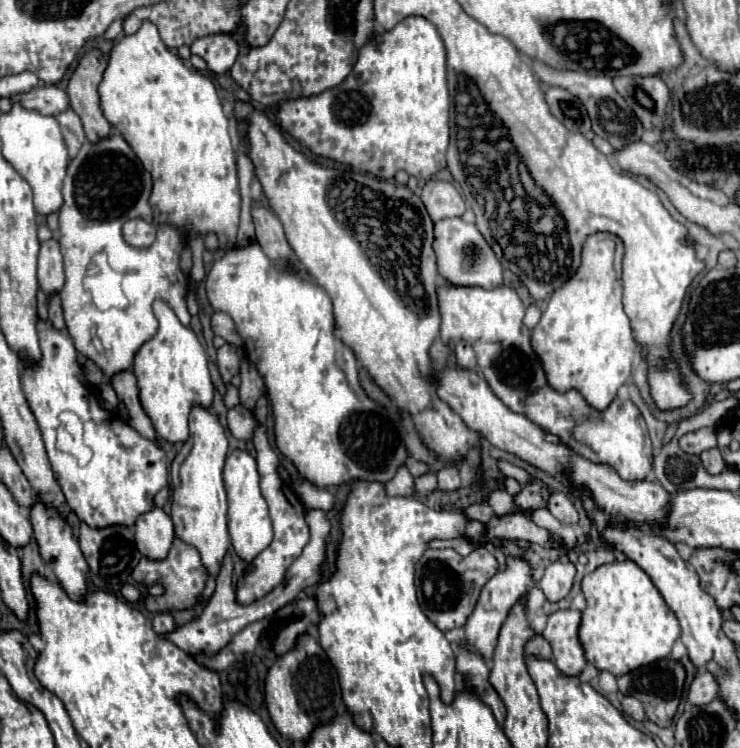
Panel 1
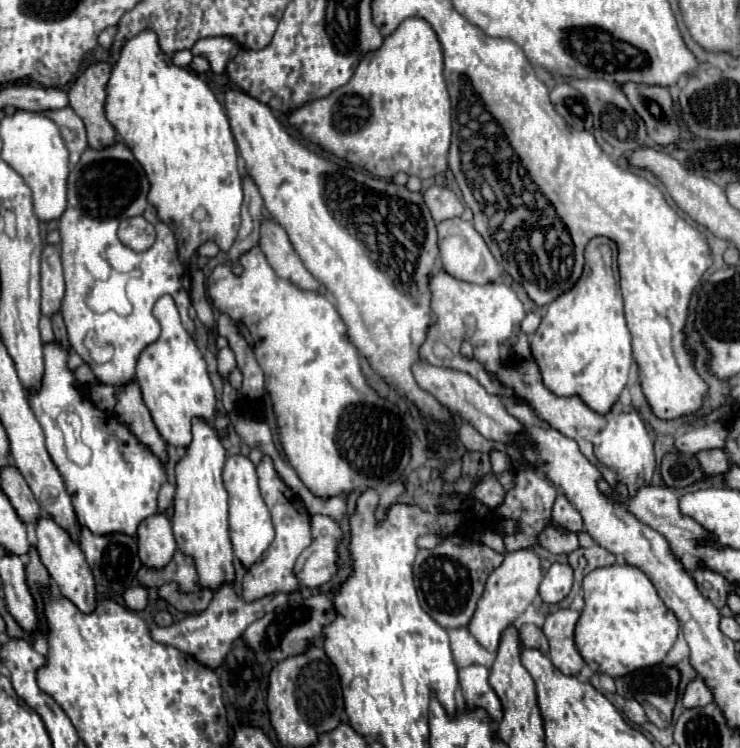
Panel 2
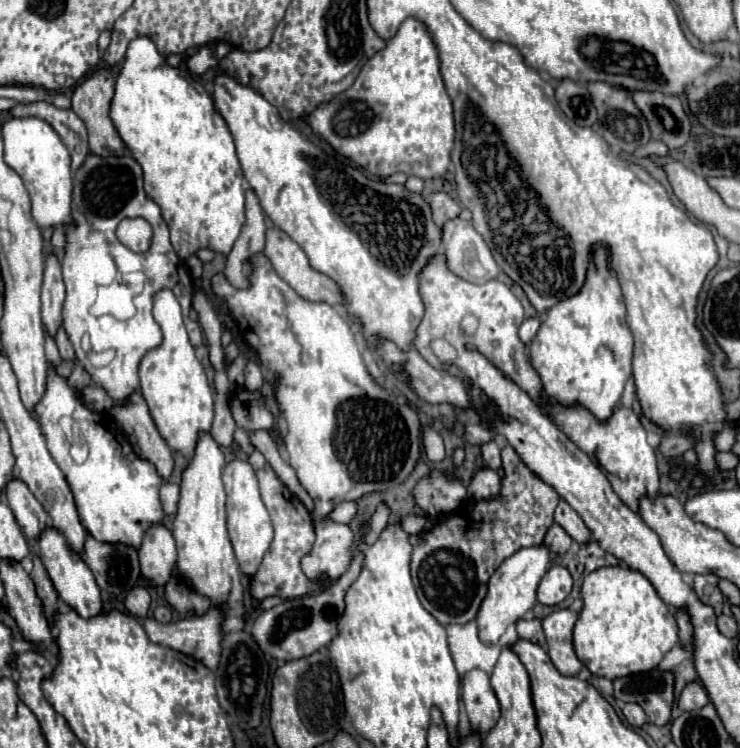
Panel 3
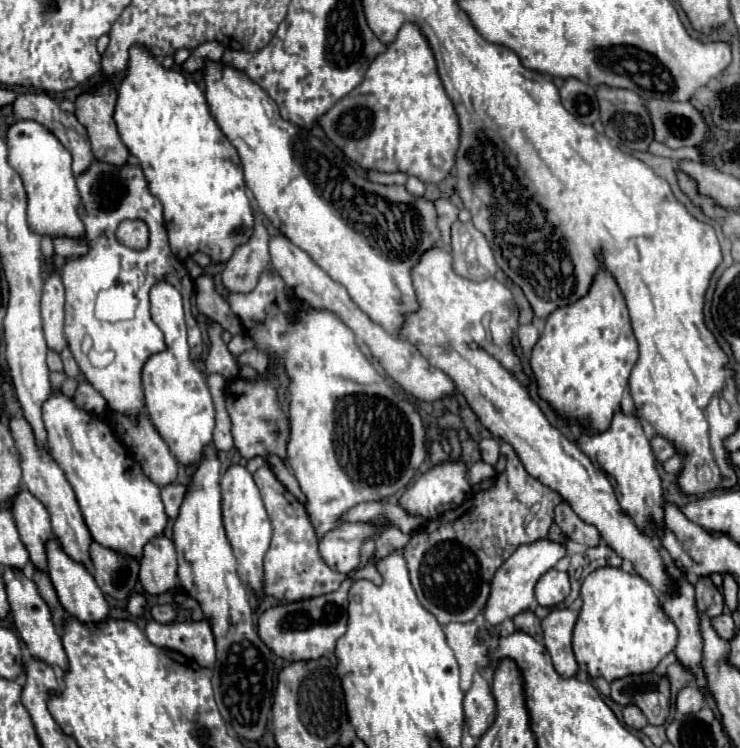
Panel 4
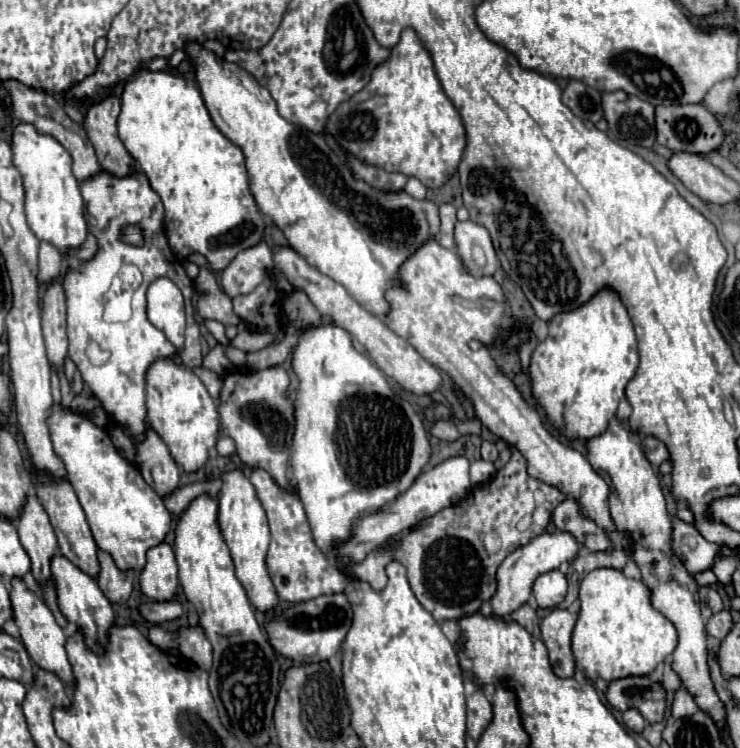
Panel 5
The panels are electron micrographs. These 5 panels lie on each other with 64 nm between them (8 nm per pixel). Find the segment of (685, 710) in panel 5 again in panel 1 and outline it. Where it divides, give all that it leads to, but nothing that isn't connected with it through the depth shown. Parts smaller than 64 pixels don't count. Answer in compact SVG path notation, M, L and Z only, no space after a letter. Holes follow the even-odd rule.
M700 672L696 674L694 682L690 684L688 690L688 700L690 704L710 704L720 692L718 680L714 678L714 674L710 672Z

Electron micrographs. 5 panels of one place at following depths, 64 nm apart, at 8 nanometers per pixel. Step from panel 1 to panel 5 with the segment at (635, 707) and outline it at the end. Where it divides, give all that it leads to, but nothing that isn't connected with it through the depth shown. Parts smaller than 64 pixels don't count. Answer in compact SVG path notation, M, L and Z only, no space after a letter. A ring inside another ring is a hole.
M628 708L628 710L622 714L622 720L624 720L624 724L626 724L632 732L642 732L644 726L646 726L646 720L644 720L642 714L640 714L638 710L634 710L634 708Z

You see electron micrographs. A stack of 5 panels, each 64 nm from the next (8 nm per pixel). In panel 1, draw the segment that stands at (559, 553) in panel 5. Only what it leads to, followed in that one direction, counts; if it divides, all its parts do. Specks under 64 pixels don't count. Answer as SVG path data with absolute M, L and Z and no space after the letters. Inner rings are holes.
M508 558L508 568L504 572L498 572L492 580L488 580L488 584L482 588L482 594L478 598L474 612L468 616L468 620L464 624L466 642L472 648L472 652L482 656L484 660L492 660L492 654L494 654L494 648L498 642L498 632L500 632L512 604L516 604L516 600L520 600L520 596L526 596L532 586L534 586L534 580L530 576L530 564L520 558Z

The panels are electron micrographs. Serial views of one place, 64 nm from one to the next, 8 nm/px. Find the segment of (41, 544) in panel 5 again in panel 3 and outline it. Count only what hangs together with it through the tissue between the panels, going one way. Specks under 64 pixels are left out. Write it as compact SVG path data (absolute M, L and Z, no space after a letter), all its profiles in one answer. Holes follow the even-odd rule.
M12 478L4 488L4 496L6 496L8 506L12 508L24 536L38 538L40 532L48 526L48 516L46 516L42 504L28 490L28 486L20 478Z

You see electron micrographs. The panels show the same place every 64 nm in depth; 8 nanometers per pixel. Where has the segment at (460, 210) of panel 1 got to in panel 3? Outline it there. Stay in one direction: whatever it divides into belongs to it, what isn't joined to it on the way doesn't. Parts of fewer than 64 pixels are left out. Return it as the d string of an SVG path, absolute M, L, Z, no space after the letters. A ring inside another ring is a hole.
M432 192L430 206L432 206L432 214L434 214L434 220L438 226L442 226L450 218L456 218L462 210L460 204L454 202L446 192Z

